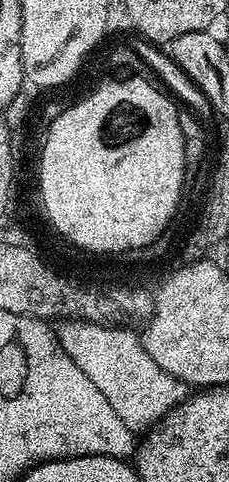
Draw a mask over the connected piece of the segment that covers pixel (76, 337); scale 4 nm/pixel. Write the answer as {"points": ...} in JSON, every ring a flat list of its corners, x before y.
{"points":[[65,319,56,326,57,341,71,355,71,363,99,387,111,403,119,419,134,431,145,431,169,410,180,405,187,396,185,382,175,379,151,355,147,355,145,342,132,328,117,328,85,320]]}

